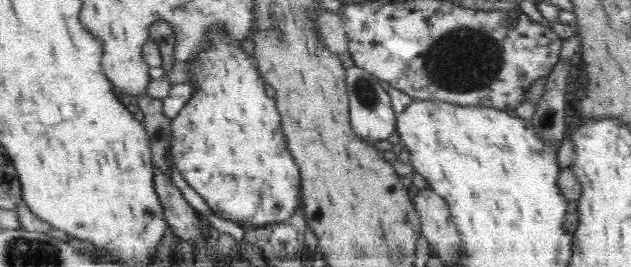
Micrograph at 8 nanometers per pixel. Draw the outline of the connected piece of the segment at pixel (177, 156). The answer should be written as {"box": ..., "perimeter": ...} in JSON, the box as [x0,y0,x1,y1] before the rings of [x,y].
{"box":[170,29,302,226],"perimeter":[[[211,29],[208,33],[212,47],[200,54],[191,65],[191,84],[195,86],[195,95],[172,120],[170,153],[174,165],[217,217],[230,219],[240,225],[252,223],[269,226],[284,222],[302,203],[302,179],[285,143],[285,132],[282,130],[281,115],[276,109],[276,100],[265,94],[266,82],[251,63],[255,59],[247,59],[249,55],[235,47],[239,41],[231,41],[224,29]]]}

